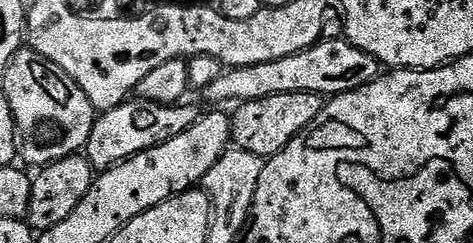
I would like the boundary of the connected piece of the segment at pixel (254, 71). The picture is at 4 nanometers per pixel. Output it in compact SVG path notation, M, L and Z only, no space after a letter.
M325 37L302 53L294 53L278 61L225 70L210 86L203 88L202 95L205 95L212 105L232 102L239 105L258 101L262 97L274 97L278 93L314 93L331 97L374 81L381 71L382 64L378 60L370 57L370 53L362 53L362 49L358 49L347 39Z

